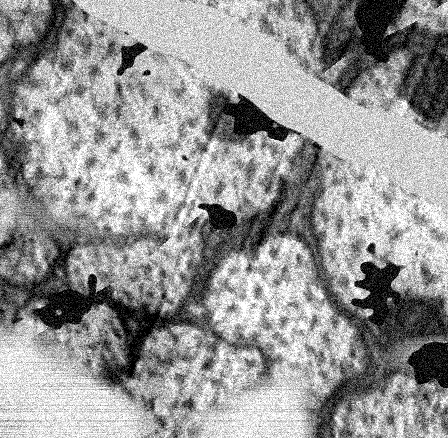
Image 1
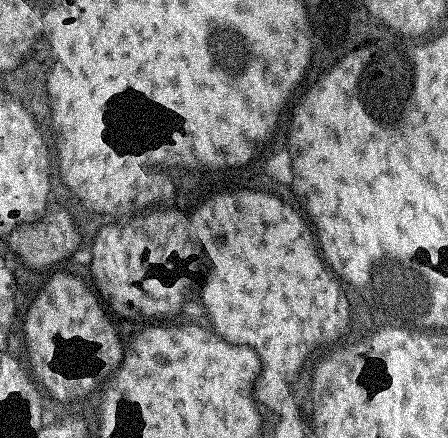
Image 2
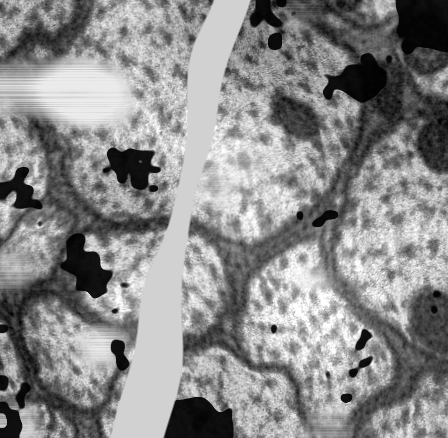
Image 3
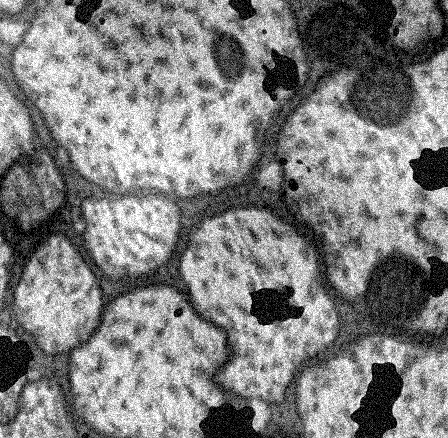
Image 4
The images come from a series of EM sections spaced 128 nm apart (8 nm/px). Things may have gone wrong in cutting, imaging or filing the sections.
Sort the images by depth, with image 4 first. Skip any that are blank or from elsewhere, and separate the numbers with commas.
4, 2, 1, 3

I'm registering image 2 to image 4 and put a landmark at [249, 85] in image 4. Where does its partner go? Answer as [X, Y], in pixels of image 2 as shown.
[243, 59]

